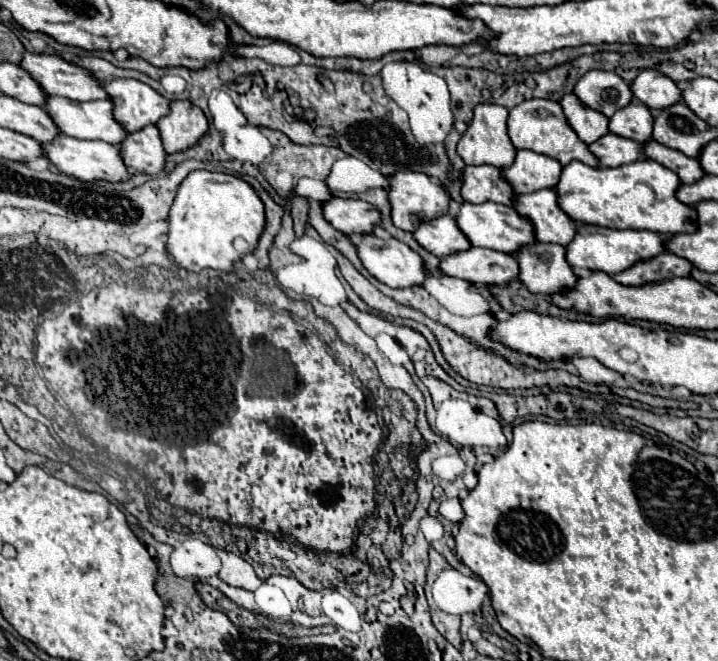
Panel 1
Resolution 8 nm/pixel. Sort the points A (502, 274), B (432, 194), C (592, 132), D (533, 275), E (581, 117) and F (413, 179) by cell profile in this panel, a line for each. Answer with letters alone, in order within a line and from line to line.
A
B F
C E
D

